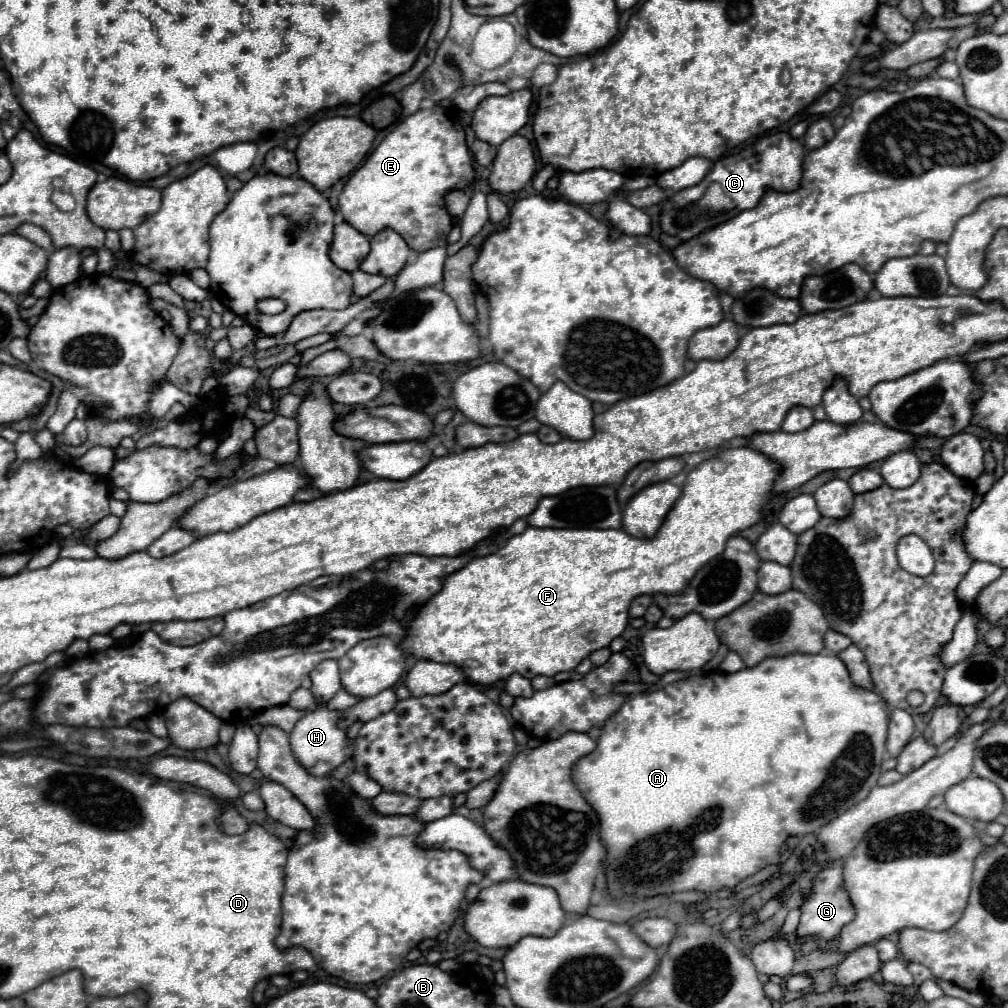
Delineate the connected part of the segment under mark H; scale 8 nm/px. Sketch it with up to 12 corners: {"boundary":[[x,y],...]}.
{"boundary":[[320,706],[290,732],[296,762],[326,776],[352,756],[336,726],[340,712]]}

